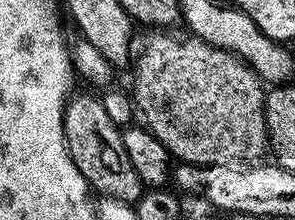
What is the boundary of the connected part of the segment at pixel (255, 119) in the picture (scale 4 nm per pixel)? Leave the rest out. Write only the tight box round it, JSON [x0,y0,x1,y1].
[129,30,268,165]

